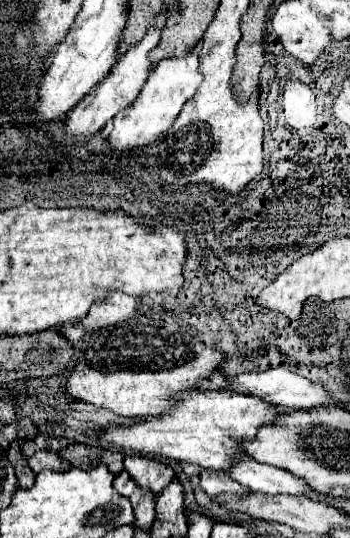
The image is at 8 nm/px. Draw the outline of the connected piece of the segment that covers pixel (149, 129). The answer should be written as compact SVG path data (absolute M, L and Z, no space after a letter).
M200 44L188 56L170 58L168 62L160 62L152 70L150 78L146 80L134 104L122 110L118 118L114 118L114 128L108 138L112 152L132 152L134 148L150 146L152 142L160 140L170 130L170 126L174 124L178 116L176 112L180 112L176 108L182 108L182 104L194 96L198 84L202 82L202 74L198 74L198 50L200 50Z

